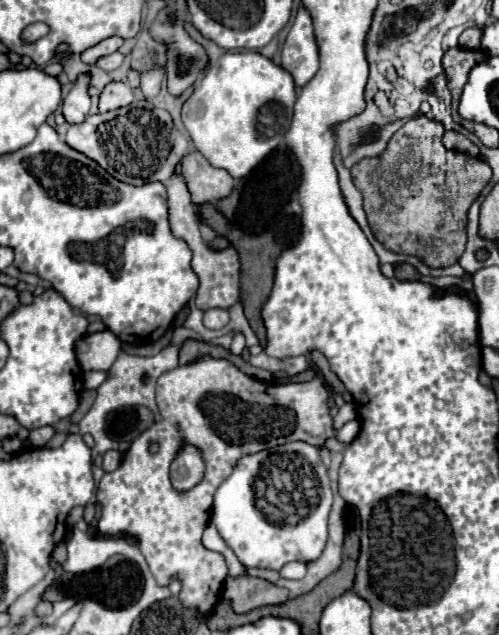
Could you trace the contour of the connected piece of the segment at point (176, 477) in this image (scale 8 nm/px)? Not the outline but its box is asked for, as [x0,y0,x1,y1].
[170,445,204,491]

